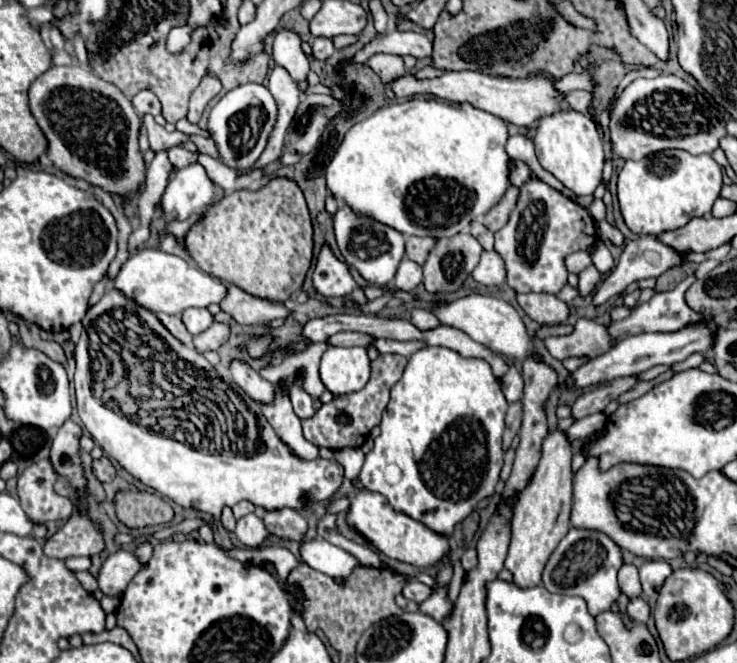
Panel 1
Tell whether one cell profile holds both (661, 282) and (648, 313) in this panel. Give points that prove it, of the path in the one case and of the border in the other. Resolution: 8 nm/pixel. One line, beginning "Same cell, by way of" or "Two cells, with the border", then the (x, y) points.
Two cells, with the border (655, 292), (666, 292), (674, 290), (688, 275), (696, 273)

